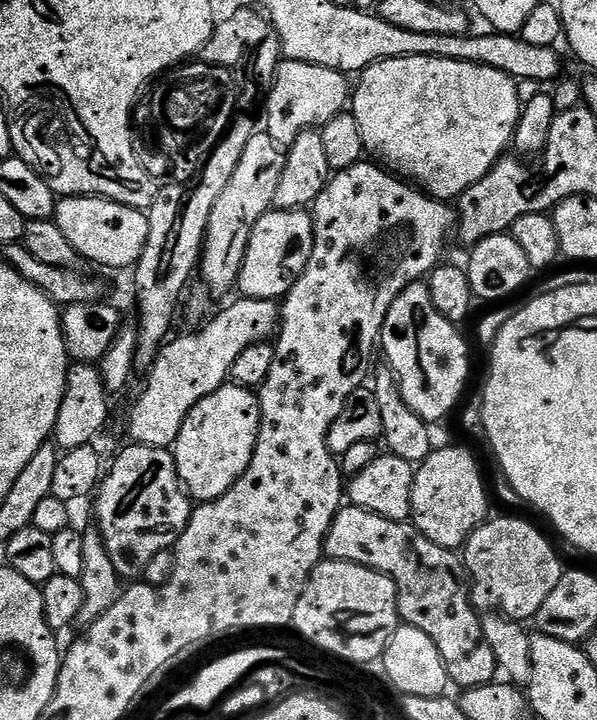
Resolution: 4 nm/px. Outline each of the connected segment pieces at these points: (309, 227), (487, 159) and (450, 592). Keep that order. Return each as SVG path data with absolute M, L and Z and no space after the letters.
M270 210L254 226L250 234L250 242L246 250L246 258L242 262L238 288L249 300L274 300L279 301L287 296L288 291L294 286L294 282L306 270L306 262L312 253L314 246L314 226L312 225L311 215L307 211L297 210L294 212L281 212Z
M411 56L379 60L359 73L358 80L360 85L355 85L350 96L350 111L358 122L365 153L436 200L455 201L509 151L522 101L517 81L502 70L461 60Z
M341 507L324 539L324 556L330 560L354 562L386 574L396 587L400 619L422 630L438 646L446 674L457 689L477 688L493 683L498 669L494 650L484 640L481 613L472 604L466 569L451 548L430 542L415 524L382 518L365 508Z

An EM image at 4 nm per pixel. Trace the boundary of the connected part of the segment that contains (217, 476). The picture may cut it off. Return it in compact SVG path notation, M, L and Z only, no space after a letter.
M225 382L221 388L214 390L182 422L182 430L174 445L176 469L180 475L180 483L184 491L196 502L217 500L222 494L234 487L242 478L242 474L250 466L252 455L260 433L260 397L251 387L240 383Z

